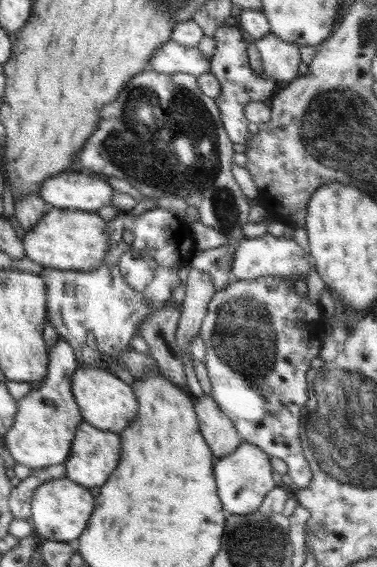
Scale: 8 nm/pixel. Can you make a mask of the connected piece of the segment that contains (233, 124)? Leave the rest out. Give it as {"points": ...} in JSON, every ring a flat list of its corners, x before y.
{"points":[[224,25,216,29,213,37,216,41,216,50,210,61,210,73,221,84,220,94,215,98,220,112,220,118,224,130,232,143,241,144,249,137,249,122,244,116,244,108,250,102,260,102,272,98,272,92,276,90,278,82,275,78,263,74,256,74,249,63,247,55,248,40,238,25,228,27]]}

